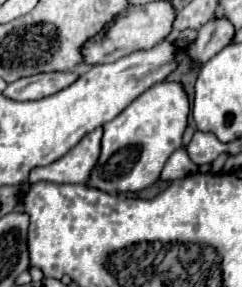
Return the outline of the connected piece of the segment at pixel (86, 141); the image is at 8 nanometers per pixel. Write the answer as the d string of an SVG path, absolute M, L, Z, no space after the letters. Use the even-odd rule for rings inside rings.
M103 129L87 133L65 157L57 159L47 167L37 167L29 175L29 183L53 181L53 183L85 183L91 177L91 171L101 153L101 135Z

